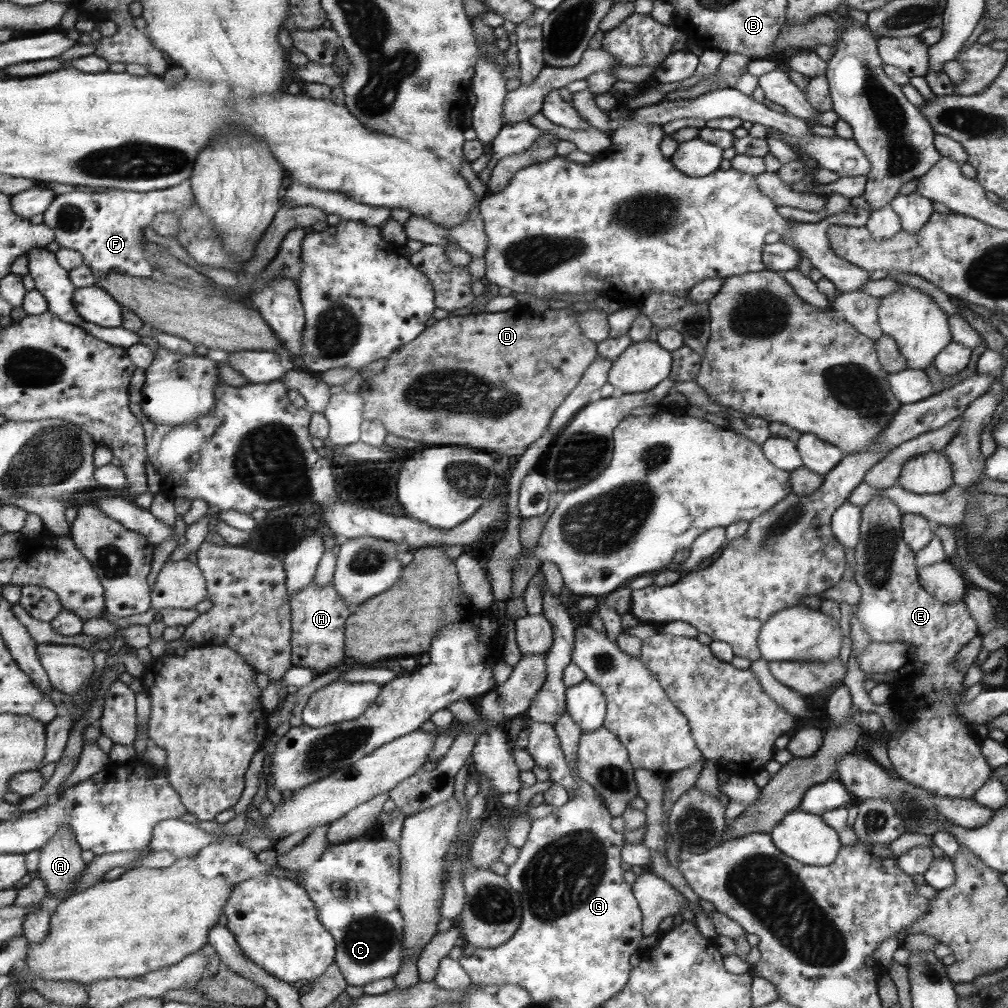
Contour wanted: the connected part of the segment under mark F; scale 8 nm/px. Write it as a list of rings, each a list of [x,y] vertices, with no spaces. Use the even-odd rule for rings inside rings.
[[[185,179],[171,188],[144,193],[121,189],[110,189],[101,192],[74,190],[55,197],[55,200],[43,214],[43,222],[54,230],[56,241],[61,248],[75,249],[83,255],[85,266],[91,268],[95,277],[105,278],[111,272],[117,272],[123,274],[123,276],[133,278],[148,278],[153,269],[144,252],[145,240],[141,235],[141,231],[144,227],[151,227],[151,222],[155,219],[157,213],[170,212],[174,214],[181,207],[189,208],[192,204],[193,196],[189,179]]]

